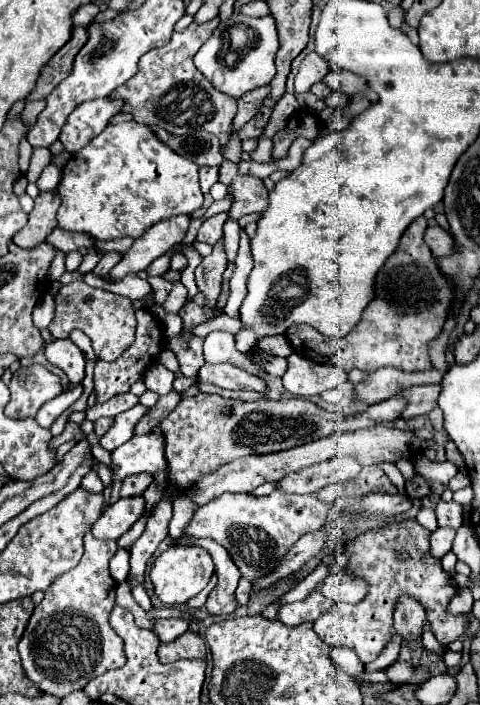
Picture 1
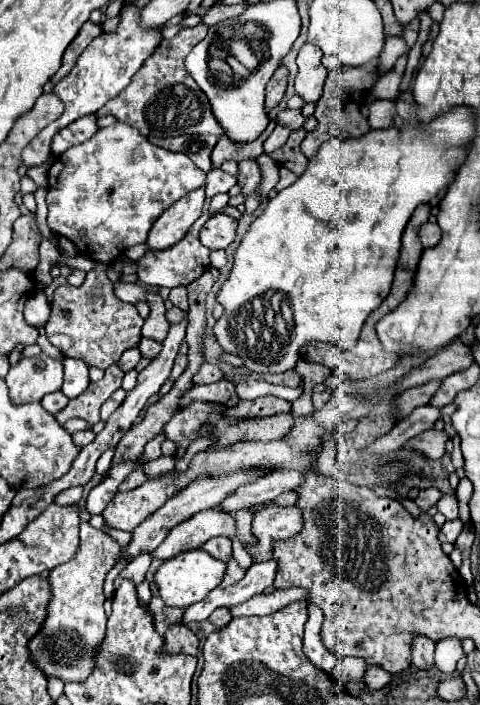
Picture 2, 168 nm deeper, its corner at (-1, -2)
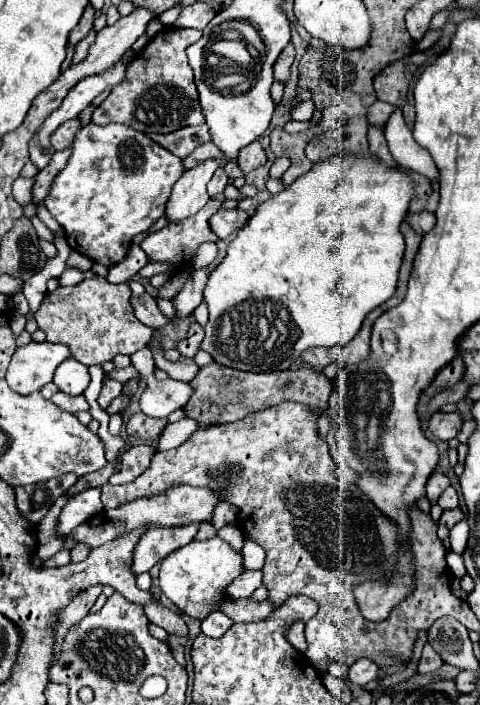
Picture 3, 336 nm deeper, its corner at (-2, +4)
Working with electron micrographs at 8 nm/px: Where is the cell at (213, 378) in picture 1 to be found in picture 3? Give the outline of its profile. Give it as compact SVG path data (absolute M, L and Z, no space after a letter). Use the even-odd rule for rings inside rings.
M158 350L154 354L154 362L156 362L156 368L164 370L172 380L190 382L198 374L198 366L196 366L196 362L192 358L180 358L178 362L168 362L164 358L164 354Z

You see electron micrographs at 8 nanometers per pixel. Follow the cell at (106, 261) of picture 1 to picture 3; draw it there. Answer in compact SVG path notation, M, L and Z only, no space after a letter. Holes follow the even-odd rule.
M94 276L76 286L58 286L54 292L48 292L34 318L38 328L44 330L48 342L66 344L72 356L86 366L102 364L116 354L132 354L144 348L152 338L154 330L134 316L130 296L132 292L128 284L110 284L102 276Z

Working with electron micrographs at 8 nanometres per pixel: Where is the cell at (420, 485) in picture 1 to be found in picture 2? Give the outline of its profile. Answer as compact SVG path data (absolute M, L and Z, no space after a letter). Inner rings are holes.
M451 494L441 496L441 500L437 502L437 510L447 518L447 520L455 520L459 510L457 510L457 498Z

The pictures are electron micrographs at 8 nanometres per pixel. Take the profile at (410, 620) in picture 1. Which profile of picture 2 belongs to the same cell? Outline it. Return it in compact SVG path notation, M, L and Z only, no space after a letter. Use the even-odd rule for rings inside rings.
M417 634L413 638L413 644L411 644L411 662L413 662L413 666L417 666L421 670L431 668L433 666L433 650L435 650L435 642L429 640L427 636Z

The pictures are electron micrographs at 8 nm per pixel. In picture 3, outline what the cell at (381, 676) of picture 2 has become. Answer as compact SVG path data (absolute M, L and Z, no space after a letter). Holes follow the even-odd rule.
M362 658L362 660L358 660L358 662L354 662L354 664L350 666L350 670L348 670L348 680L350 680L352 684L364 686L364 684L368 684L368 682L372 682L372 680L376 678L376 672L378 672L378 666L376 666L372 660Z

